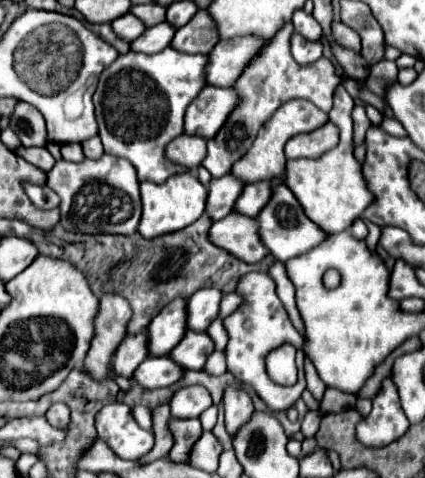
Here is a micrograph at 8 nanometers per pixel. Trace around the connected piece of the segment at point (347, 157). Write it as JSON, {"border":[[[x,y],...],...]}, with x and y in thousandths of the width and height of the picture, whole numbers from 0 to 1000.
{"border":[[[809,182],[791,186],[786,224],[772,236],[774,251],[800,270],[800,299],[748,333],[692,333],[673,341],[673,387],[711,429],[720,454],[744,467],[767,492],[814,483],[852,441],[875,425],[875,404],[847,358],[847,341],[833,333],[828,308],[828,224],[833,211]]]}

